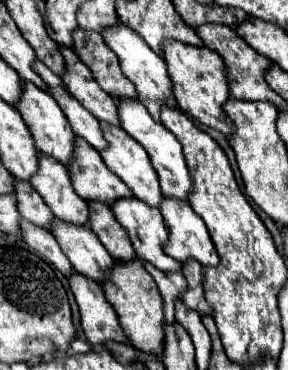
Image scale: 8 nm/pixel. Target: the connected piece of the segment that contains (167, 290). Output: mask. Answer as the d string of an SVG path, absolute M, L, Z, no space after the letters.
M145 263L145 269L149 271L149 275L155 279L161 297L165 301L163 305L163 313L165 313L165 321L169 325L175 325L175 303L181 301L183 293L187 291L187 281L183 277L183 273L165 273L157 267L153 267L151 263Z

